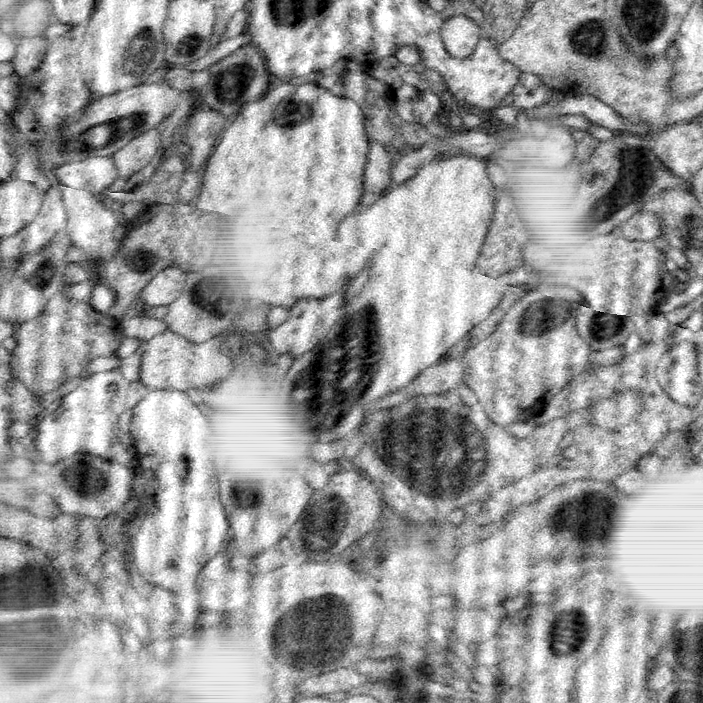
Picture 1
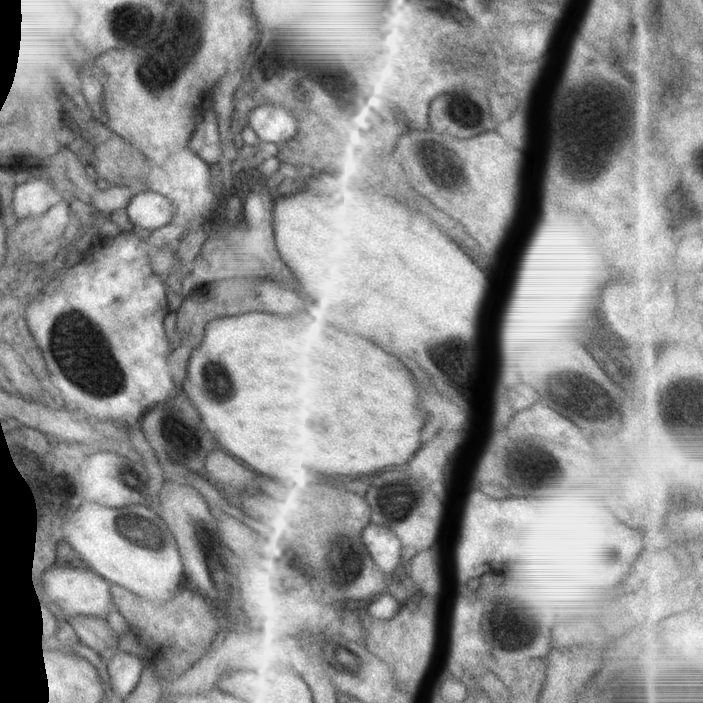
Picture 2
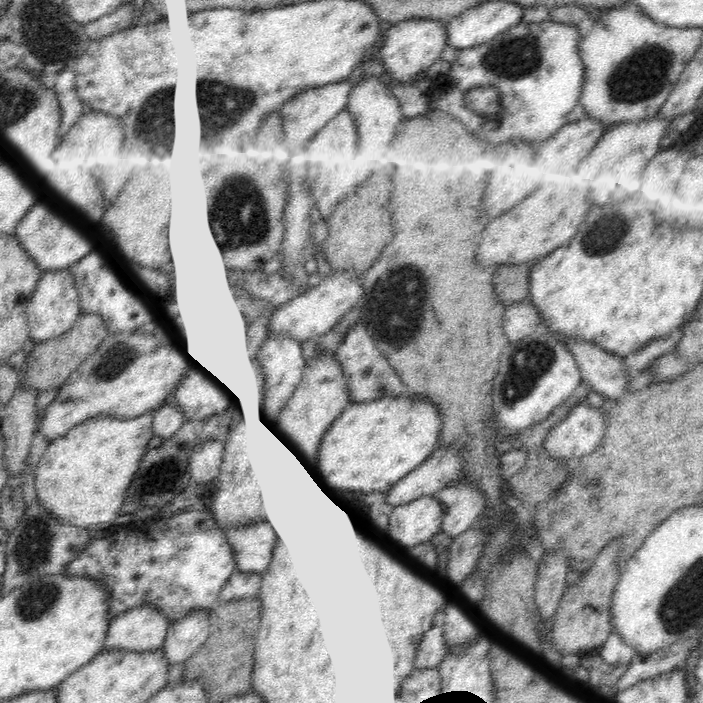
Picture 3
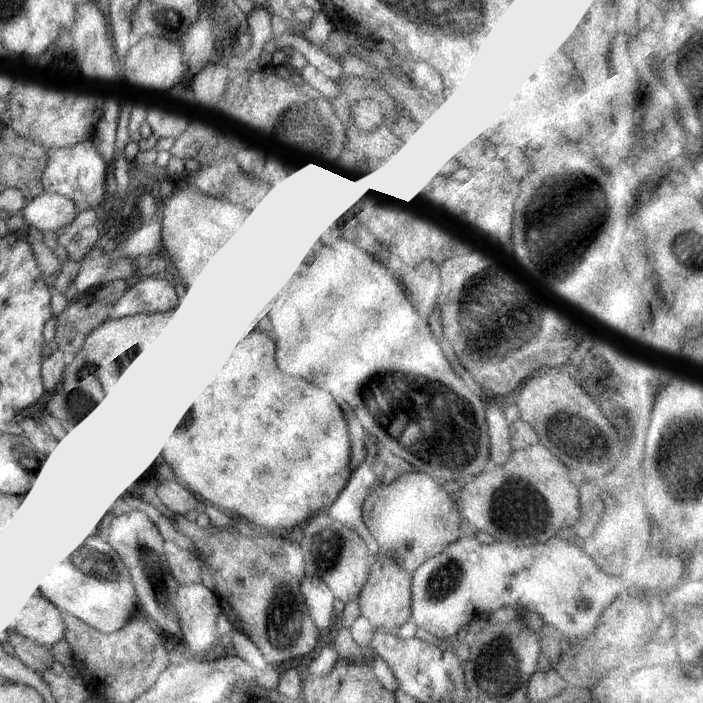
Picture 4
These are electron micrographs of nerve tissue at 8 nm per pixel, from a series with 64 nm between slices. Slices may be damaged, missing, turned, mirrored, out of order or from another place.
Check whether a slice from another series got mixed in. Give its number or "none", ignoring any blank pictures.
3

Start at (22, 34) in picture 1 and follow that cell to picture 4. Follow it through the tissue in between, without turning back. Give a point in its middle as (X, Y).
(40, 659)

